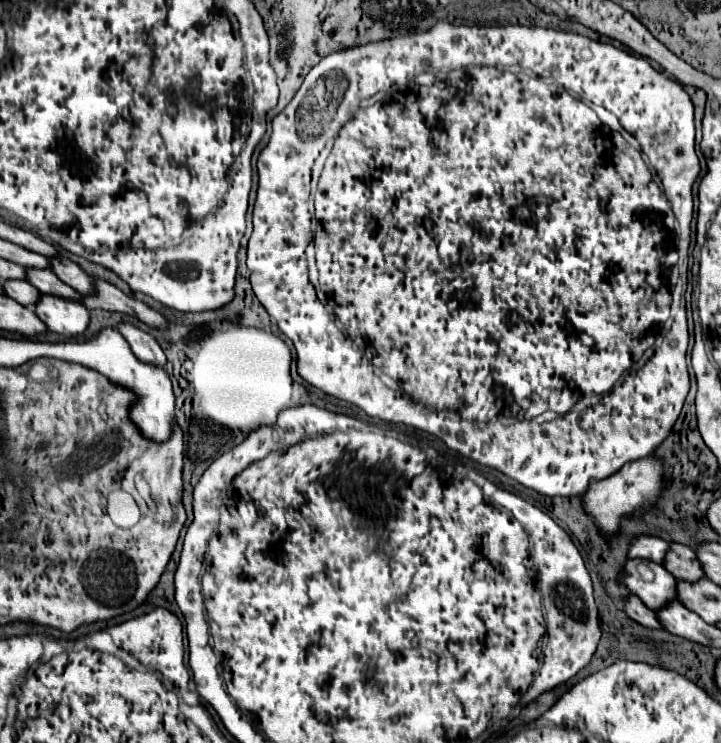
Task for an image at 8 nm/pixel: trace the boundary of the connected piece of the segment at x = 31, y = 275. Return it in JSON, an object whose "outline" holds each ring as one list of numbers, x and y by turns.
{"outline":[[28,270,28,282,34,284,42,294,52,294,58,298,66,298,66,300,74,300,82,304,82,296,72,290,72,286,60,282,60,278,56,278,56,274,50,274,50,270]]}

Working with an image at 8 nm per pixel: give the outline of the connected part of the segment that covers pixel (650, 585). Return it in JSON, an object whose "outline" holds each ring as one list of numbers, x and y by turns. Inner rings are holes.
{"outline":[[628,560,624,584,630,588,632,594,636,594,652,610,662,610,668,602,678,600,678,596,676,596,676,578,664,566,656,566,654,562],[640,564,650,566,650,570,654,572,654,578,650,582,640,576,640,572,638,572]]}

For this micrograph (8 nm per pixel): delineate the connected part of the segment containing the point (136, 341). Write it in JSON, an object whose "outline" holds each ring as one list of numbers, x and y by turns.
{"outline":[[118,324,118,332,126,338,126,342,130,344,132,354,144,362,144,364,152,364,158,368,166,368,166,356,162,352,162,348,158,346,158,342,154,340,154,336,142,332,140,328,132,326,132,324]]}

